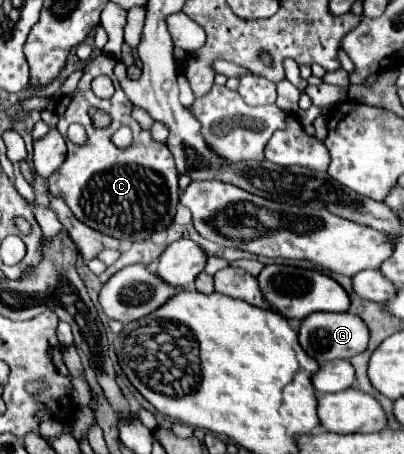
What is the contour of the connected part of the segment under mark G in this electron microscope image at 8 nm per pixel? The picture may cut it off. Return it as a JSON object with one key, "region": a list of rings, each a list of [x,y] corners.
{"region":[[[312,313],[302,319],[298,329],[300,347],[314,357],[316,361],[332,361],[332,359],[350,359],[362,353],[368,345],[368,331],[366,325],[352,313]]]}

